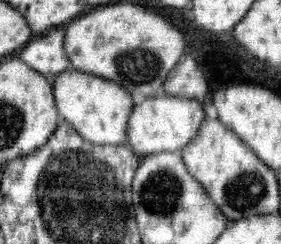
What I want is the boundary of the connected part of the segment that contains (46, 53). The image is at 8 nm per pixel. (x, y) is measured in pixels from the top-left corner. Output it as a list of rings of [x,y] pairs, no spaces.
[[[50,31],[40,39],[31,41],[20,49],[18,57],[34,71],[49,79],[70,69],[68,56],[63,48],[64,31]]]

